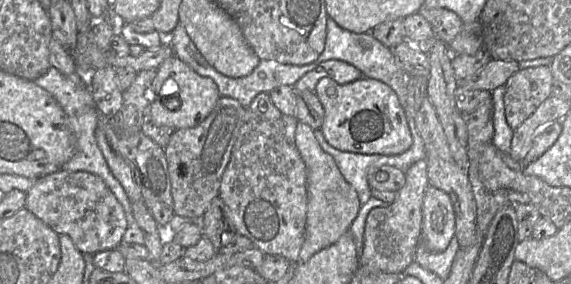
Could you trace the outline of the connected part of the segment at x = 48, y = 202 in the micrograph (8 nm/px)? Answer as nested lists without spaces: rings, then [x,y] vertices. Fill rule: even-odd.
[[[59,170],[36,180],[27,192],[25,208],[57,234],[71,237],[83,254],[117,248],[127,229],[123,206],[99,176],[85,171]]]

